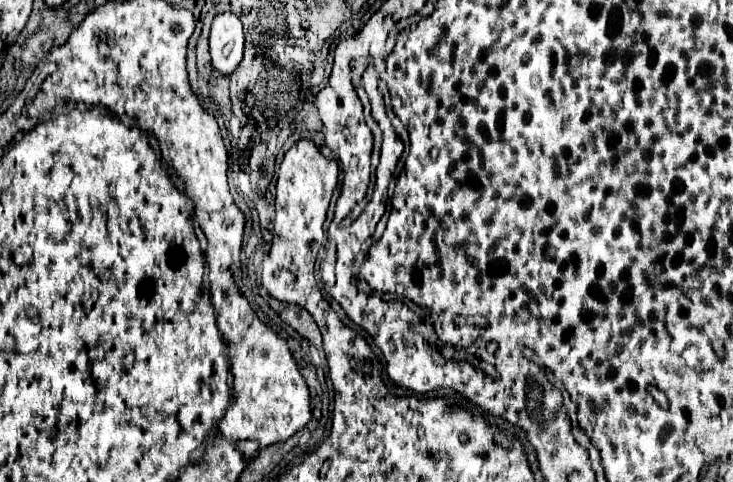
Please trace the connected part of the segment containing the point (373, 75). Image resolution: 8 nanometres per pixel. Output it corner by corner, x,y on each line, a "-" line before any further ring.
372,66
364,72
364,76
362,76
362,84
364,85
367,95
372,94
372,92
380,92
378,89
379,78
379,73
375,68
372,68

